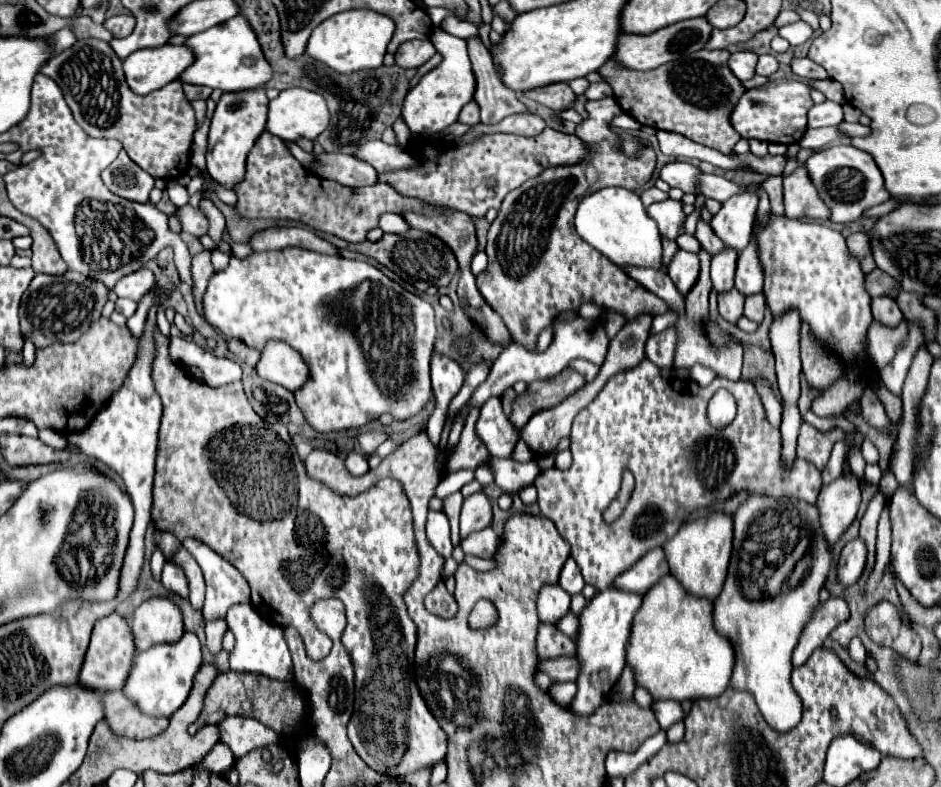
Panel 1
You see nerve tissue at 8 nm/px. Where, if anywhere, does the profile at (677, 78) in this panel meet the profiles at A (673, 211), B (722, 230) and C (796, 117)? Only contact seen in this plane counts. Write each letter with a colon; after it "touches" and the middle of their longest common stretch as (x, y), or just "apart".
A: apart
B: apart
C: touches (731, 115)

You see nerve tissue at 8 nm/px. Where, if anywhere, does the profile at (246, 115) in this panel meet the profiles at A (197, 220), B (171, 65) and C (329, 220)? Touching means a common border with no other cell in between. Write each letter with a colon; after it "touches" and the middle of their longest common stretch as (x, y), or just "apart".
A: apart
B: apart
C: touches (246, 158)

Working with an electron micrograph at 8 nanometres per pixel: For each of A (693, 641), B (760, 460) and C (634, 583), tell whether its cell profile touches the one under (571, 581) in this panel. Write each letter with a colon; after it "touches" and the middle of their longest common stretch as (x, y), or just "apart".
A: apart
B: touches (579, 568)
C: apart

